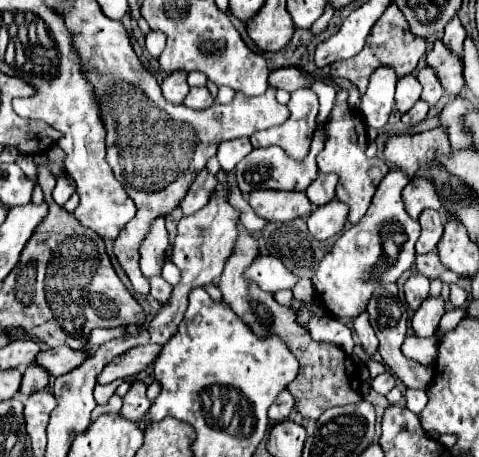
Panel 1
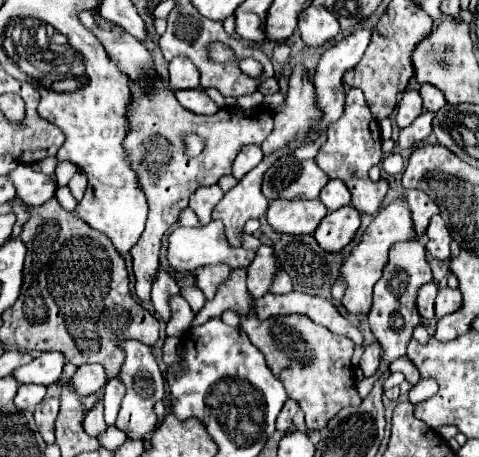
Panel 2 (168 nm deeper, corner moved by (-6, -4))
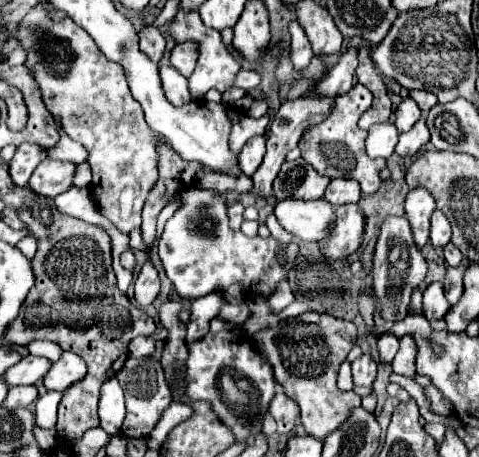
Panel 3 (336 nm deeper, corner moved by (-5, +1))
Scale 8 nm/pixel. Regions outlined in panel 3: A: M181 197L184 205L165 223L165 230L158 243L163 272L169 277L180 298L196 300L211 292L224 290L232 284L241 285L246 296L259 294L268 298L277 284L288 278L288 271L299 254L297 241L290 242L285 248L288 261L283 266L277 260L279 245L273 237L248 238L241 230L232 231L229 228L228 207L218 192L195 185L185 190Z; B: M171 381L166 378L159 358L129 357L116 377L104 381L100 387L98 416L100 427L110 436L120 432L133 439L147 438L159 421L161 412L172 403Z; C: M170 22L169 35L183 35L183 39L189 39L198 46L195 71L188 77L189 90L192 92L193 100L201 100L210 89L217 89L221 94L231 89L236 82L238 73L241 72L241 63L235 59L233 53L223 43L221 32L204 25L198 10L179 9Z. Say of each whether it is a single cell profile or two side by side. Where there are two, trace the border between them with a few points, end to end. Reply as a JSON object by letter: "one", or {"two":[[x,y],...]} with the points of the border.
{"A":"one","B":{"two":[[116,377],[115,380],[123,393],[125,406],[120,431]]},"C":"one"}

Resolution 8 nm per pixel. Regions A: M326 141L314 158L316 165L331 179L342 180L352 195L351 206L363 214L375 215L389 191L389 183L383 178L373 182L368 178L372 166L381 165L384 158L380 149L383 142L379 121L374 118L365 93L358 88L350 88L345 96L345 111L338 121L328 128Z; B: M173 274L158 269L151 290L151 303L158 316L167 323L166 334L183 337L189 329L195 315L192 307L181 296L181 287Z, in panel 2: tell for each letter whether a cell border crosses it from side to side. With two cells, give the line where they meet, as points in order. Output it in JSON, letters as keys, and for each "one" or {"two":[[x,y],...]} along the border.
{"A":"one","B":{"two":[[180,295],[172,296],[168,300],[170,309],[168,323]]}}

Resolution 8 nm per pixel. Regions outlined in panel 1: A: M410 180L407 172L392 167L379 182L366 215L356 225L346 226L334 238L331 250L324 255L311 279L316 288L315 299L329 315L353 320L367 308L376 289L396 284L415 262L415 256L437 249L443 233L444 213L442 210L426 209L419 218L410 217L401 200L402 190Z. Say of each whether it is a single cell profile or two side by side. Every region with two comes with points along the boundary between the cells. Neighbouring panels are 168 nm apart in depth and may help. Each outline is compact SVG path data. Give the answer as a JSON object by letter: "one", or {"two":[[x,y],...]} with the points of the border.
{"A":{"two":[[417,218],[420,233],[414,244],[416,255]]}}

